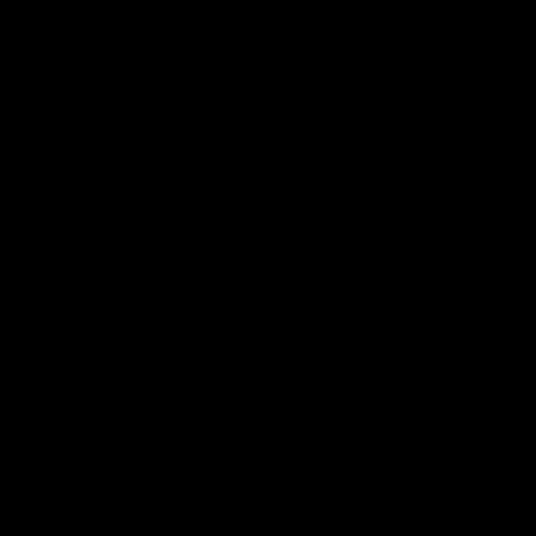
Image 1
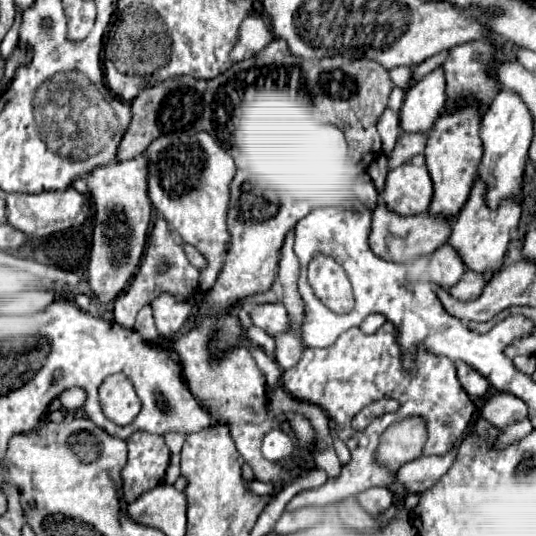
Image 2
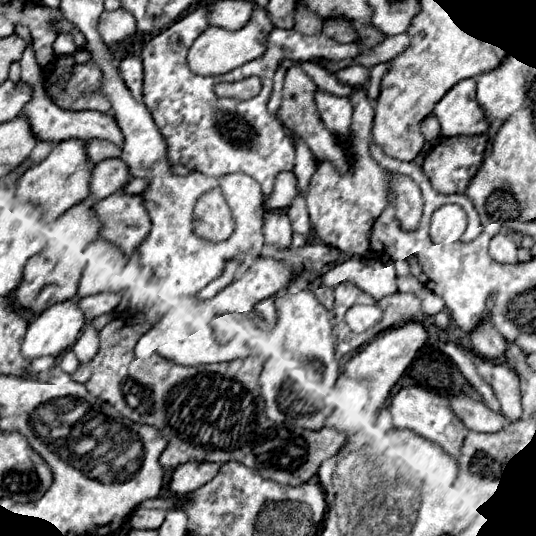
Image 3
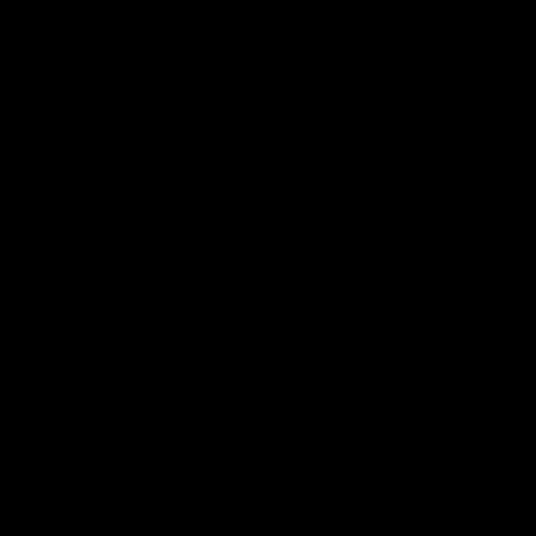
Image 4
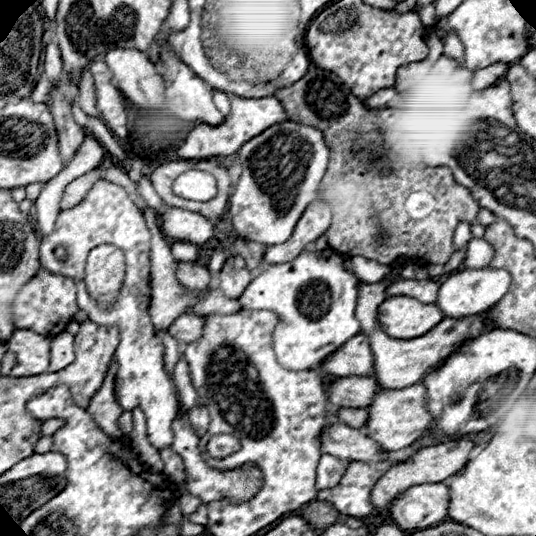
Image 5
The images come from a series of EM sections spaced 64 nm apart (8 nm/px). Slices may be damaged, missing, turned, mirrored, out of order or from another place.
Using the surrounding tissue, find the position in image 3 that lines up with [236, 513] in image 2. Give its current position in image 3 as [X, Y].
[403, 72]

